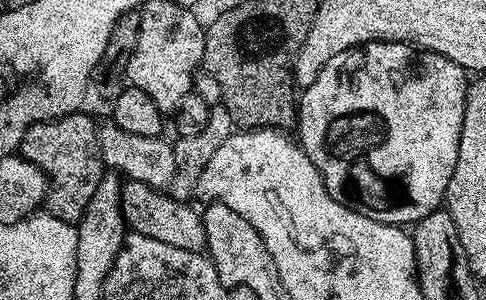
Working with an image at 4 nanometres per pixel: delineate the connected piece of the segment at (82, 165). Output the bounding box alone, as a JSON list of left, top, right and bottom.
[20,111,104,226]

